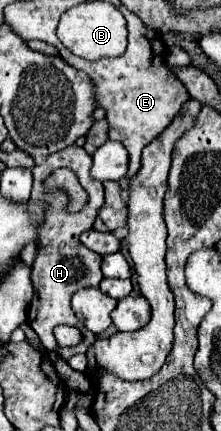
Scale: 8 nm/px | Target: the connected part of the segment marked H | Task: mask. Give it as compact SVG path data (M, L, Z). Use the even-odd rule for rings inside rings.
M70 145L68 149L62 149L62 151L56 151L52 153L50 157L46 157L46 161L38 163L32 167L32 177L34 177L34 185L36 189L42 189L42 181L58 167L68 167L72 169L82 187L86 189L88 193L88 205L80 211L80 213L66 213L66 195L64 193L54 193L52 199L48 201L40 201L46 205L44 209L44 221L38 225L38 235L36 235L36 259L32 263L32 281L34 281L34 299L30 303L30 309L28 309L28 321L30 321L30 327L38 333L42 345L48 349L48 351L54 351L58 353L60 359L68 361L70 357L78 355L78 353L86 353L92 343L98 339L98 335L94 335L92 331L80 327L80 321L76 319L72 307L70 307L70 299L72 295L78 291L78 289L84 289L84 287L98 287L98 283L102 281L102 271L100 271L100 265L102 265L102 255L98 253L92 253L86 245L80 243L80 233L92 229L92 223L98 215L98 209L102 207L104 203L104 187L100 181L92 179L90 177L90 165L92 165L92 157L78 145ZM56 325L74 325L82 331L84 335L84 341L76 347L60 347L54 339L54 333L52 329Z

